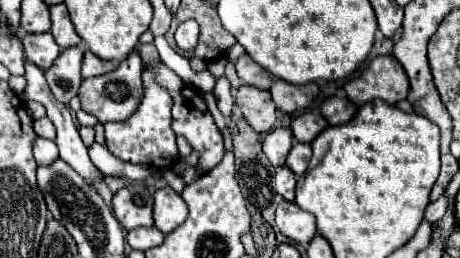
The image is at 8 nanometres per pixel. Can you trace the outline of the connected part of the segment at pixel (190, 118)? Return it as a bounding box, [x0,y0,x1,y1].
[138,44,224,174]

